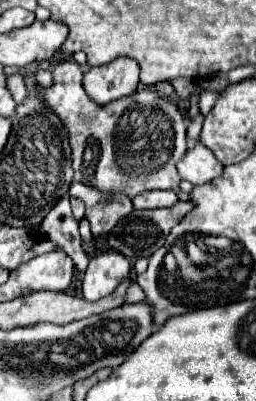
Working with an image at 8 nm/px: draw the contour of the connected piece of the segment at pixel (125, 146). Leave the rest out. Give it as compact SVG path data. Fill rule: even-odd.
M75 60L59 62L53 68L53 78L55 84L51 88L45 88L43 100L51 104L51 108L61 116L69 130L69 142L73 148L73 170L77 182L91 184L101 192L123 192L129 198L145 190L175 190L179 186L181 178L177 174L175 164L187 150L187 124L177 104L161 98L155 90L137 90L109 104L95 104L81 86L83 70Z

